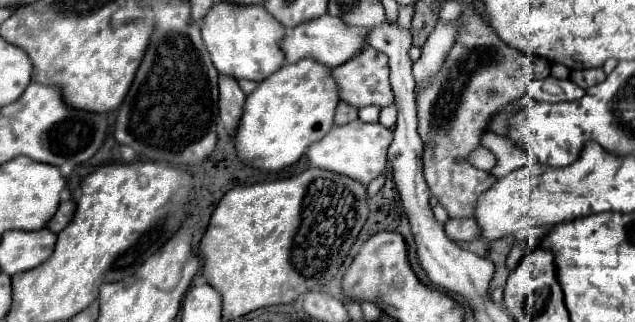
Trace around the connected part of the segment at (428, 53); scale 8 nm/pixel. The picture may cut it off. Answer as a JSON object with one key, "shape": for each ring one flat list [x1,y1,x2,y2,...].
{"shape":[[439,21,435,31,427,37,419,61,413,63,413,75,415,75,417,87,425,85,427,79,435,73,435,69,441,67,443,59,447,57,447,53,451,51,451,47,455,45,459,37,459,27,461,23,441,23]]}

